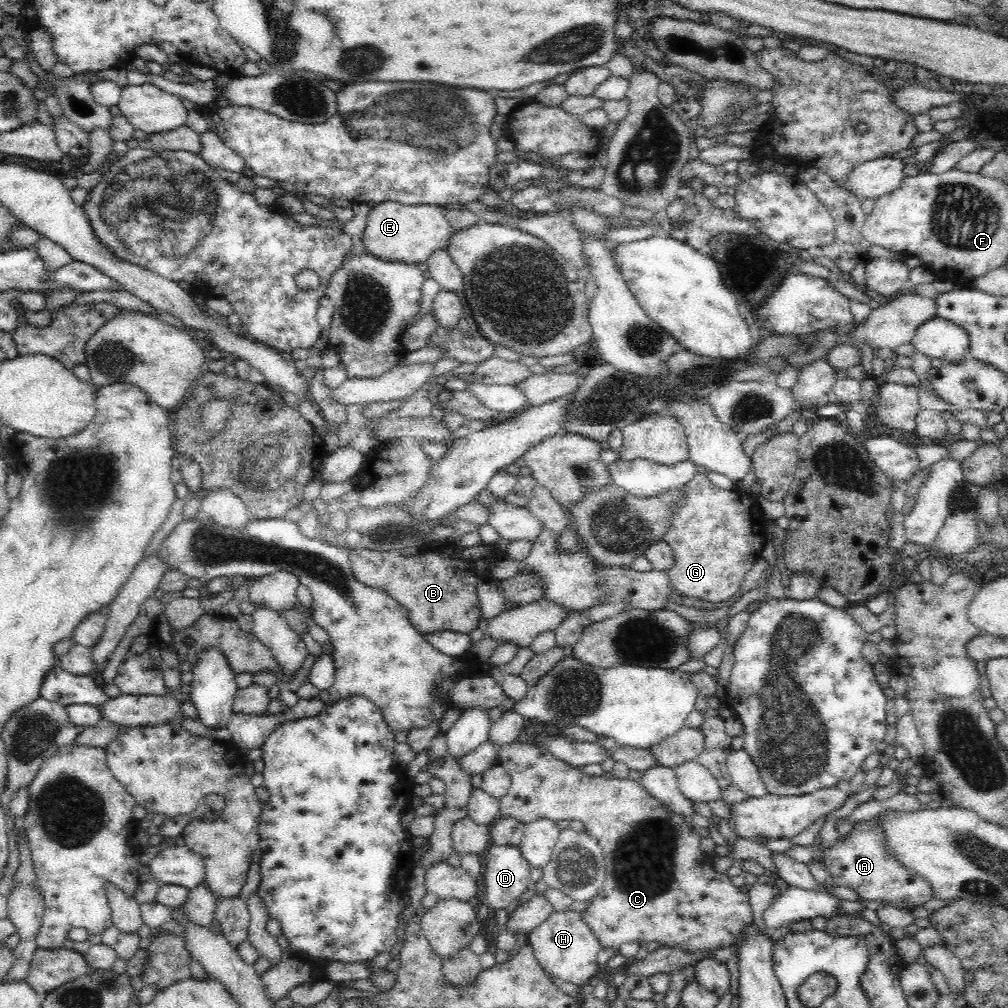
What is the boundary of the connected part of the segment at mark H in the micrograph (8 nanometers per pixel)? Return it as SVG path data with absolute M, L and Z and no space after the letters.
M571 908L562 912L552 911L552 914L540 926L526 935L535 952L536 960L548 977L558 976L564 982L581 987L588 984L592 976L601 974L603 966L596 961L601 949L600 941L584 923L579 912L574 912Z

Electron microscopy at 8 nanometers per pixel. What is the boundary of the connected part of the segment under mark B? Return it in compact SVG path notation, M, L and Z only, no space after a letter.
M481 542L471 548L451 545L444 552L431 551L404 557L401 551L350 551L354 579L382 590L405 609L412 627L422 636L440 631L471 633L480 627L481 607L476 591L478 580L490 580L488 565L500 556L494 545Z

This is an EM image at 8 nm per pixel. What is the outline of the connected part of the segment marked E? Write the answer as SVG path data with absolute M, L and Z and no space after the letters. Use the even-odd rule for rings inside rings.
M384 201L369 210L364 230L366 251L380 260L402 260L406 264L424 262L439 249L446 249L454 233L447 221L446 205L408 206L396 201Z

